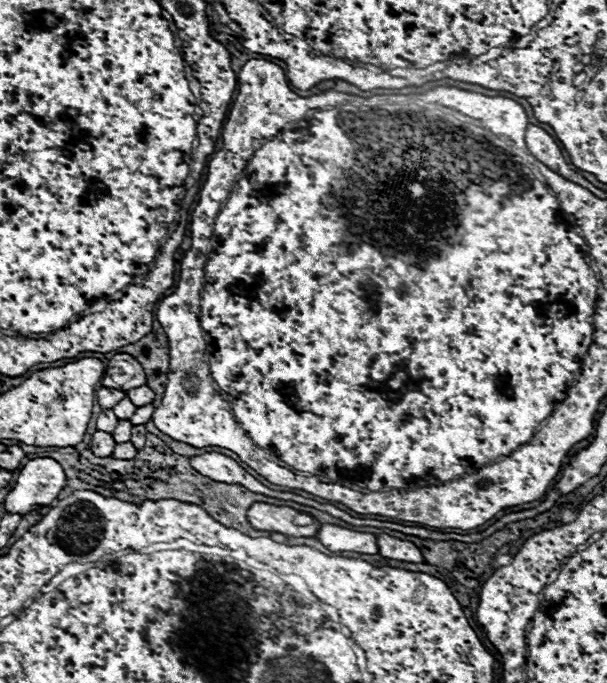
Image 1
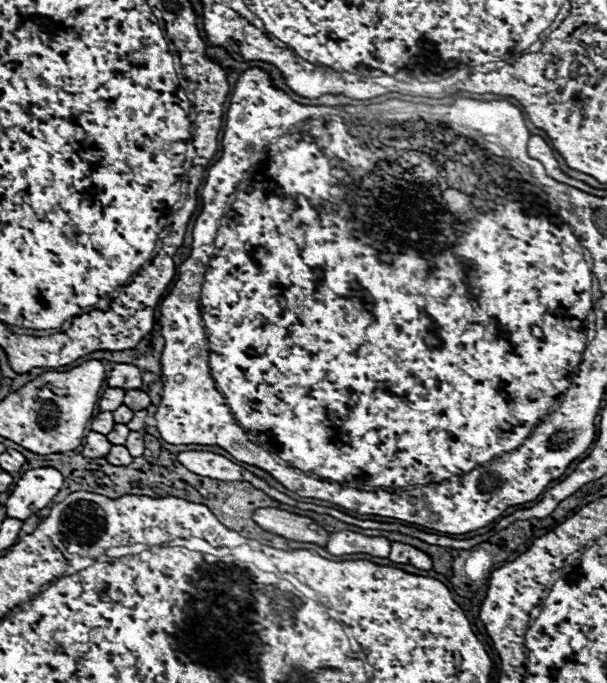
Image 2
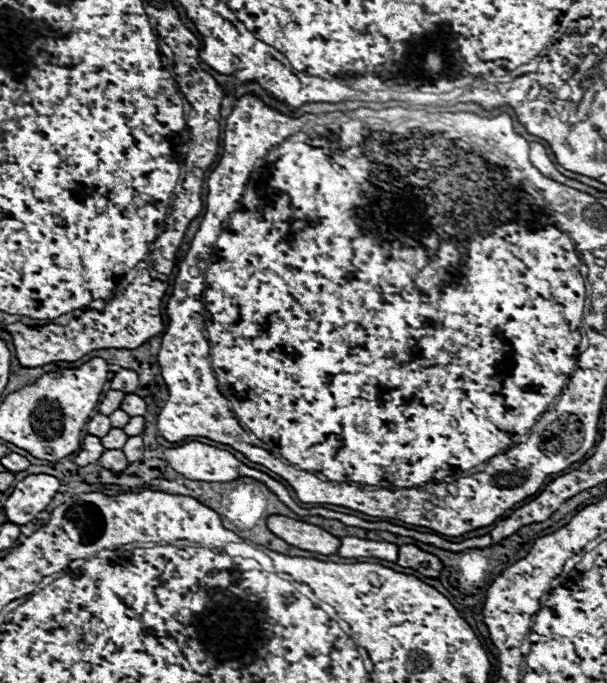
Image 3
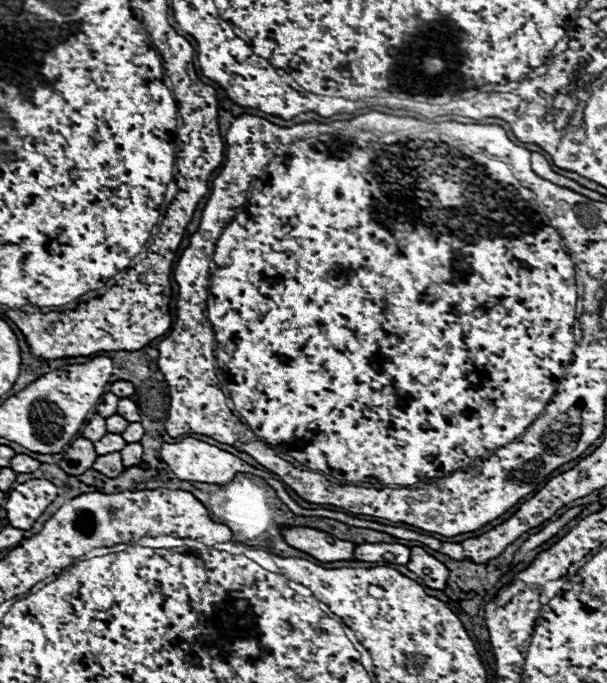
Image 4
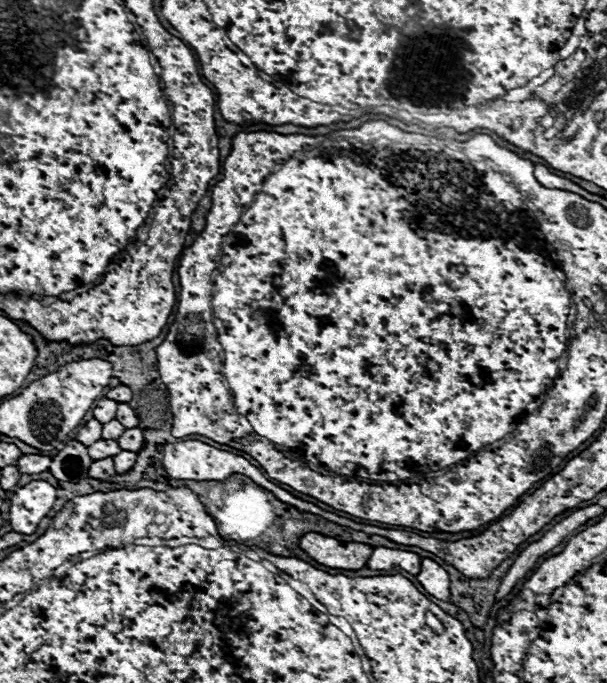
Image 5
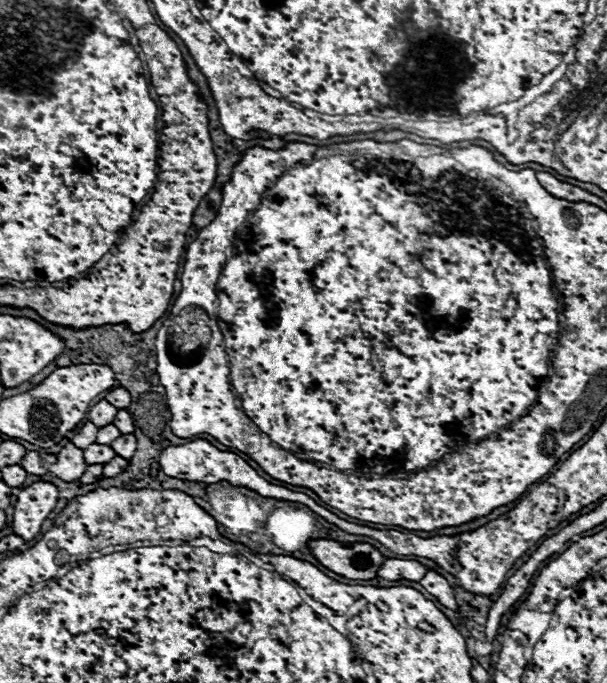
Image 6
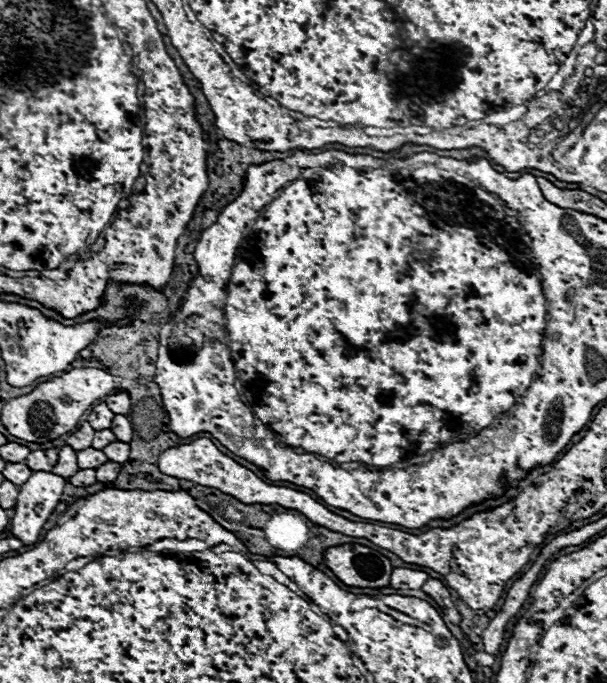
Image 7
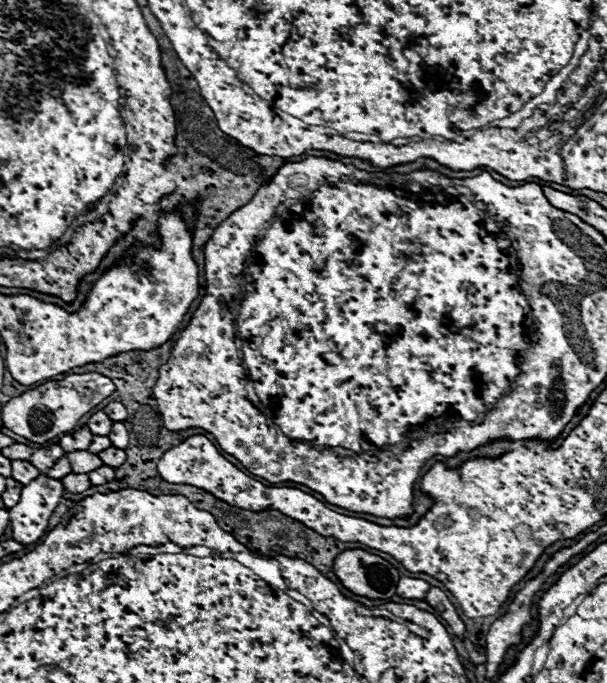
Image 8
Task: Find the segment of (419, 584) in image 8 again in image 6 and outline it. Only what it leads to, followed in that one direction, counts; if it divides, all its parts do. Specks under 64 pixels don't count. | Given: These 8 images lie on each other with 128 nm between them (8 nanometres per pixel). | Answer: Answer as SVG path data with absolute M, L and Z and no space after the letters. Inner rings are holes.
M386 558L378 570L380 578L386 580L412 580L420 582L426 574L426 566L416 560L398 560L398 558Z

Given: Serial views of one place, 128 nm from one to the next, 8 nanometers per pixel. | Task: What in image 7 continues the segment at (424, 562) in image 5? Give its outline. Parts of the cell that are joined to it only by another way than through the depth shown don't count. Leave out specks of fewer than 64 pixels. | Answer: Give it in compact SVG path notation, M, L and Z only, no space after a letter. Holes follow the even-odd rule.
M430 578L428 582L424 582L422 590L424 590L428 596L434 598L434 602L442 608L442 612L450 618L450 622L460 624L460 614L458 614L458 610L456 610L456 606L454 606L452 594L450 594L448 588L444 586L444 582L440 582L440 580L436 580L436 578Z

